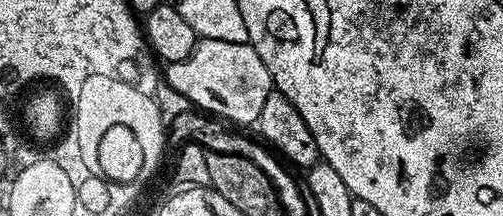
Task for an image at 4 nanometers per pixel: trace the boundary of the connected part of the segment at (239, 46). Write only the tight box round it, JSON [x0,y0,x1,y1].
[165,37,272,125]

